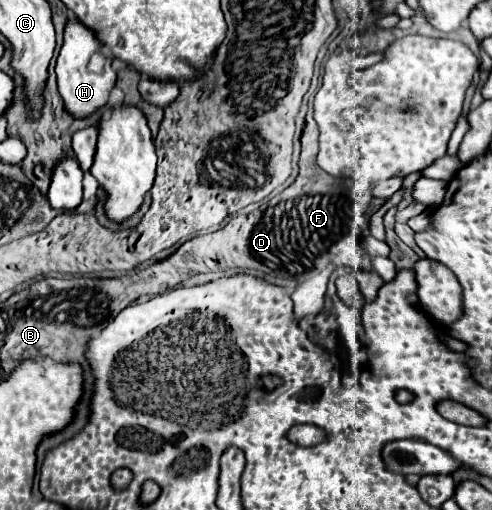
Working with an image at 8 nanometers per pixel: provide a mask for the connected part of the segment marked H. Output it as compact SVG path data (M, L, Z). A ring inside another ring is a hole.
M76 18L68 22L66 32L64 32L64 44L60 48L58 62L56 62L56 76L58 76L58 90L64 100L64 108L74 118L88 118L96 114L100 108L108 104L110 94L116 88L116 72L110 66L112 58L108 56L104 58L104 68L100 74L92 72L88 66L92 56L100 52L100 46L102 44L98 42L96 34L90 28L84 28L84 24L80 24Z

